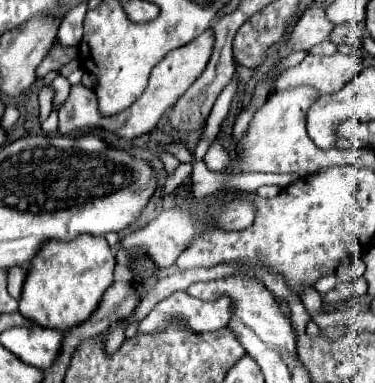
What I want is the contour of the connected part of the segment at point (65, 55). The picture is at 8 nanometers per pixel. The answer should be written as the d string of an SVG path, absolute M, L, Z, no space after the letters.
M55 38L53 40L53 46L49 48L45 60L37 66L35 74L37 74L37 78L43 78L47 72L59 70L61 66L65 66L67 62L71 62L75 58L77 58L77 46L63 46L59 42L59 38Z

